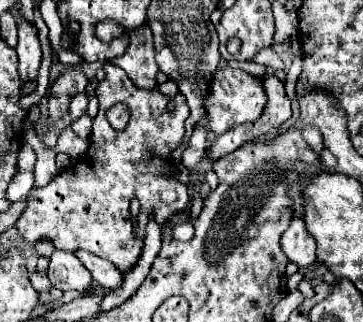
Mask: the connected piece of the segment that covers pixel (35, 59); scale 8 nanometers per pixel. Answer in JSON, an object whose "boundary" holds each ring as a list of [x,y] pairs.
{"boundary":[[[22,16],[18,22],[18,72],[20,72],[20,80],[26,82],[34,82],[38,76],[38,68],[40,68],[40,60],[42,60],[42,50],[40,50],[40,42],[38,42],[38,30],[32,28]]]}

